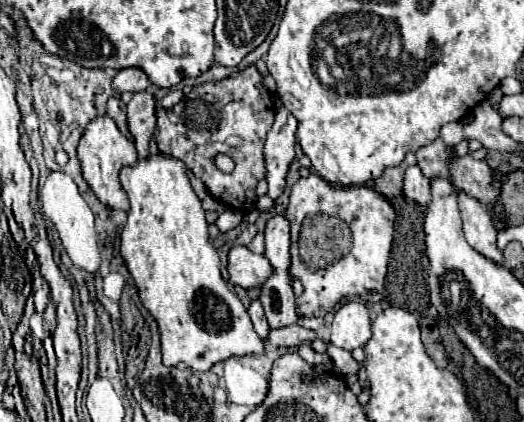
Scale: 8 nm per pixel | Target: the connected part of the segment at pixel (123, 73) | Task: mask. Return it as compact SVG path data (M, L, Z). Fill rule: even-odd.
M129 67L129 69L117 71L117 75L113 79L113 87L119 93L137 93L137 91L149 89L151 81L149 81L149 77L141 69Z

